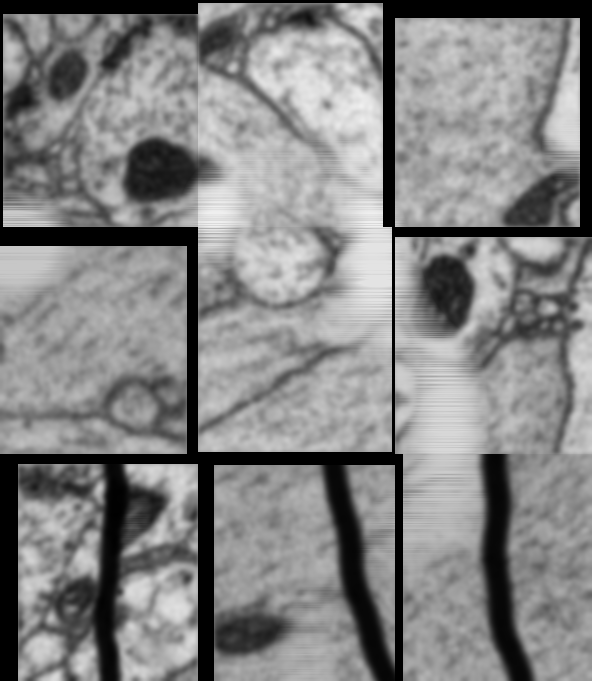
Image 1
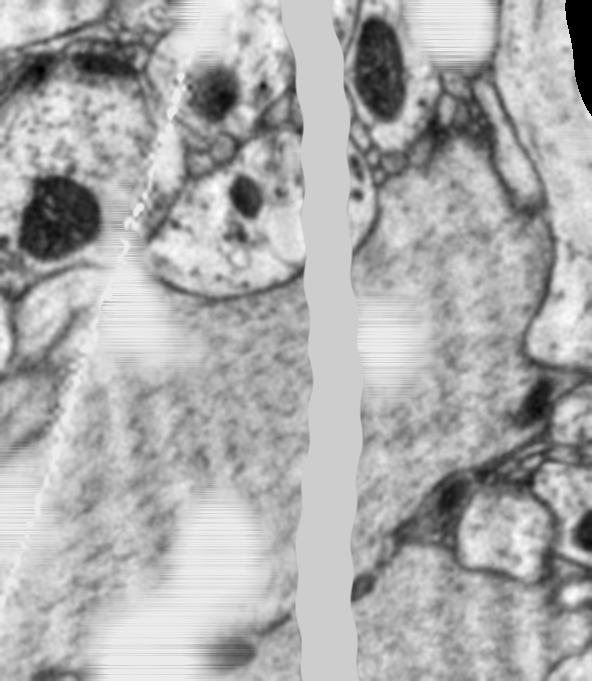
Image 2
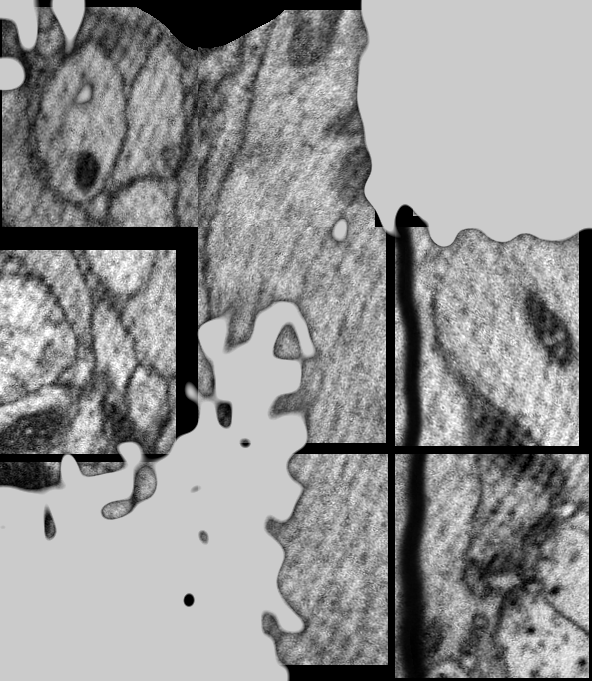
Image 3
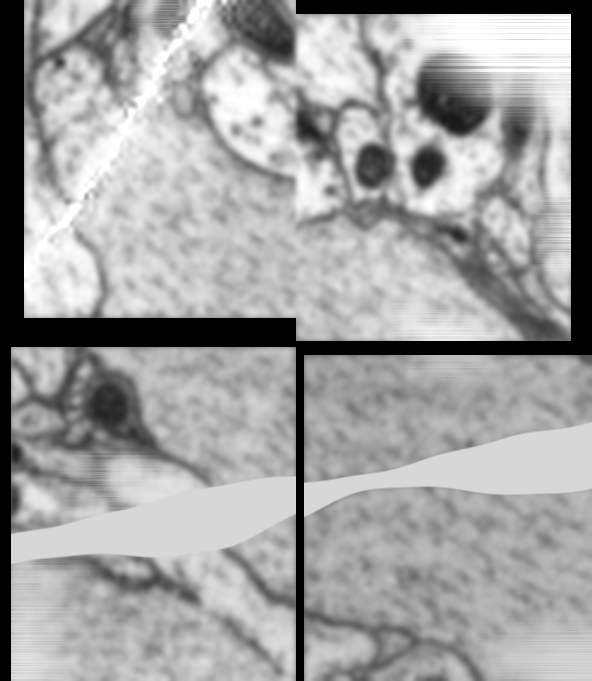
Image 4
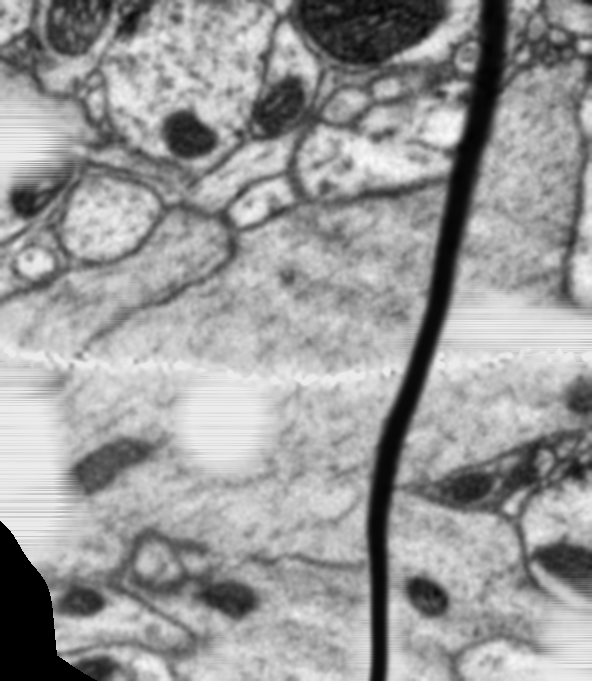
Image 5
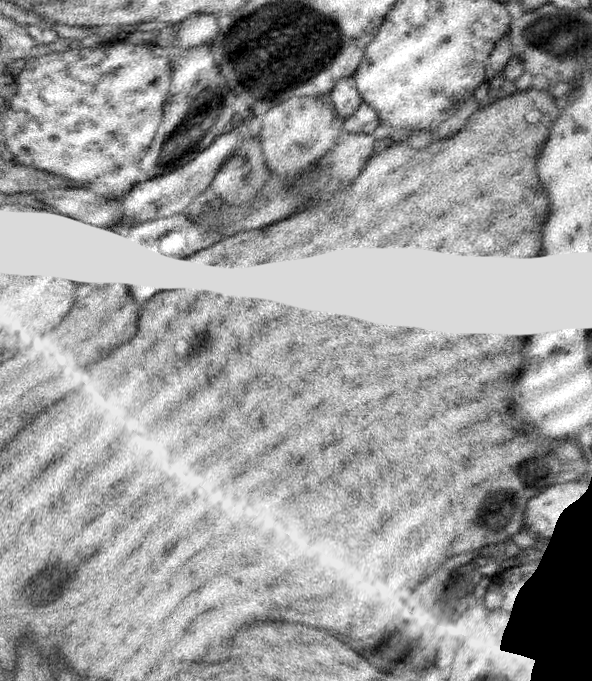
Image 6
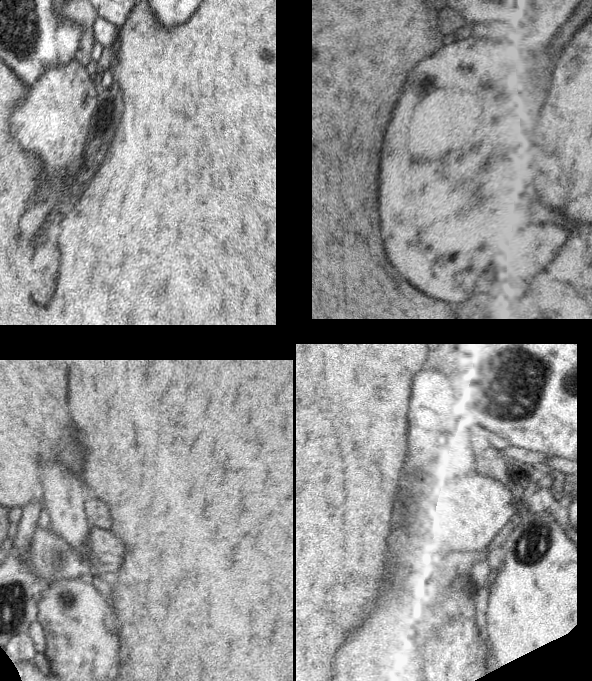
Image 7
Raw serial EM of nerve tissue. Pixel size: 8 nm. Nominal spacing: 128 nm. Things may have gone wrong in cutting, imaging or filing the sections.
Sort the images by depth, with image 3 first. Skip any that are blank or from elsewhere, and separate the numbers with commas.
3, 6, 5, 1, 2, 7, 4

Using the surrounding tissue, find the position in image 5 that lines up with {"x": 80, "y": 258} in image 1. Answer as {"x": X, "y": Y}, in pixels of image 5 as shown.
{"x": 141, "y": 439}

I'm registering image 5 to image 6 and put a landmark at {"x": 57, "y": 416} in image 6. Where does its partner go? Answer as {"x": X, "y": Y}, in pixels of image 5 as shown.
{"x": 124, "y": 329}

